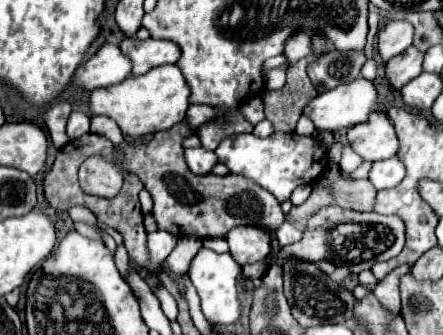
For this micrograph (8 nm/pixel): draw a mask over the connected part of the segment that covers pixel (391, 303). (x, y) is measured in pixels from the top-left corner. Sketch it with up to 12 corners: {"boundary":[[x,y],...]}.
{"boundary":[[403,264],[387,274],[373,294],[381,306],[399,314],[399,276],[413,264]]}

